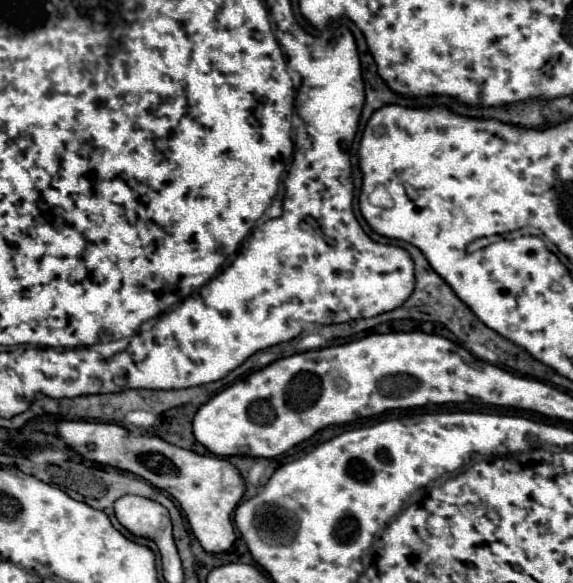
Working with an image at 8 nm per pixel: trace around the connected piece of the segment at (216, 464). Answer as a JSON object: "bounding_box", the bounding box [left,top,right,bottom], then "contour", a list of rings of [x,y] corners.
{"bounding_box":[57,422,245,552],"contour":[[[59,422],[57,434],[83,458],[131,472],[159,490],[169,492],[183,508],[195,538],[207,552],[227,552],[235,542],[233,512],[245,494],[245,480],[237,468],[221,456],[201,456],[177,448],[157,436],[131,436],[125,428],[105,422]]]}

